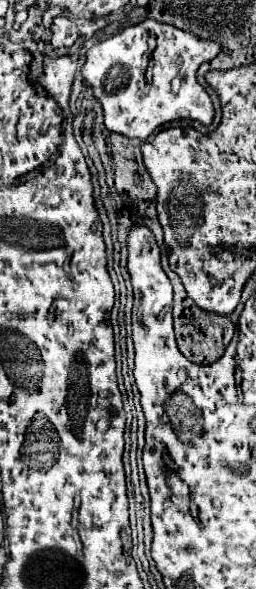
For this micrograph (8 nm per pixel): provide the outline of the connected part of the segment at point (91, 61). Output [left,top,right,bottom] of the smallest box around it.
[83,19,221,141]

